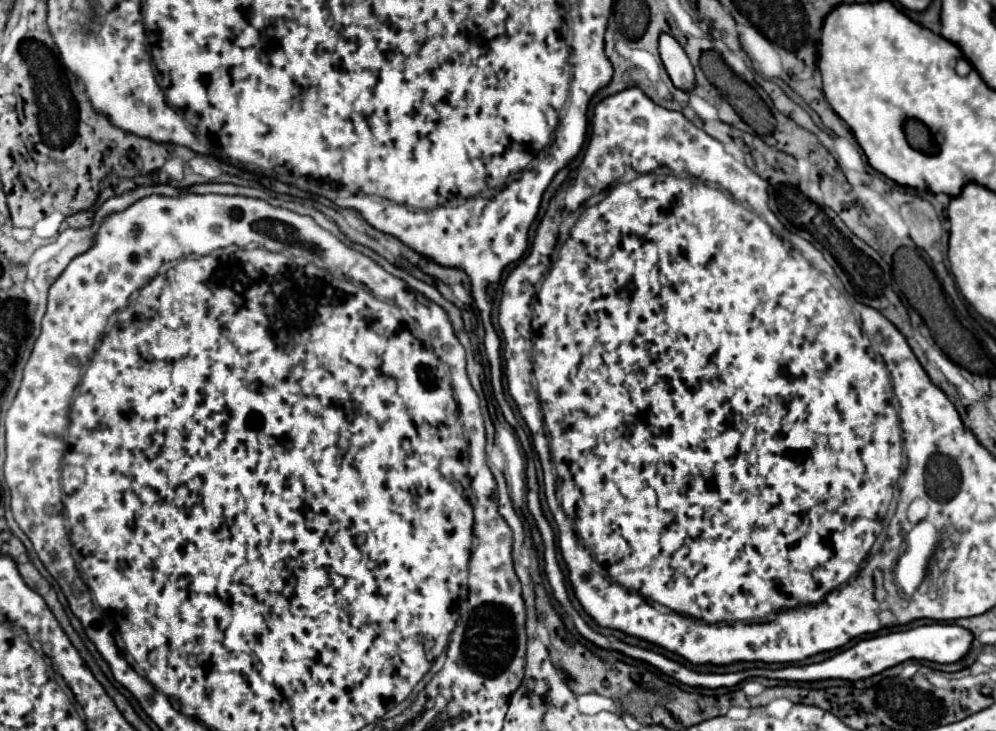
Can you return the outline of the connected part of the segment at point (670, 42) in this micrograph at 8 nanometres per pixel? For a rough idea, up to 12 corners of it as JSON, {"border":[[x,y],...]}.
{"border":[[660,35],[660,57],[672,83],[694,87],[692,63],[680,43]]}

